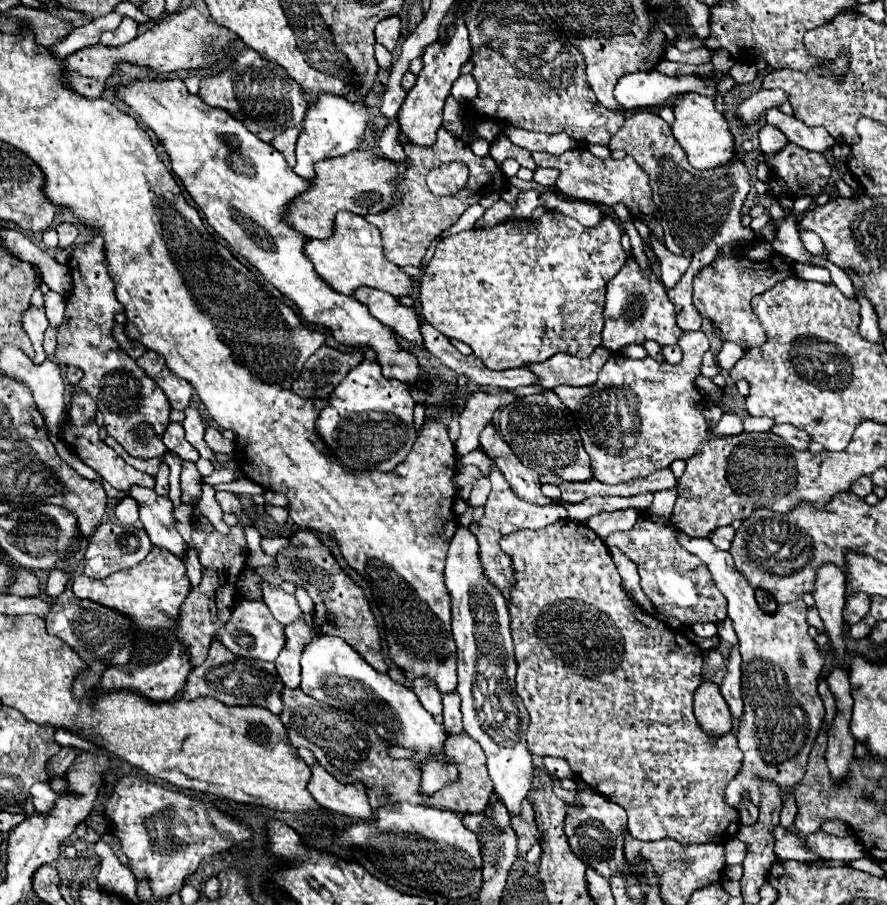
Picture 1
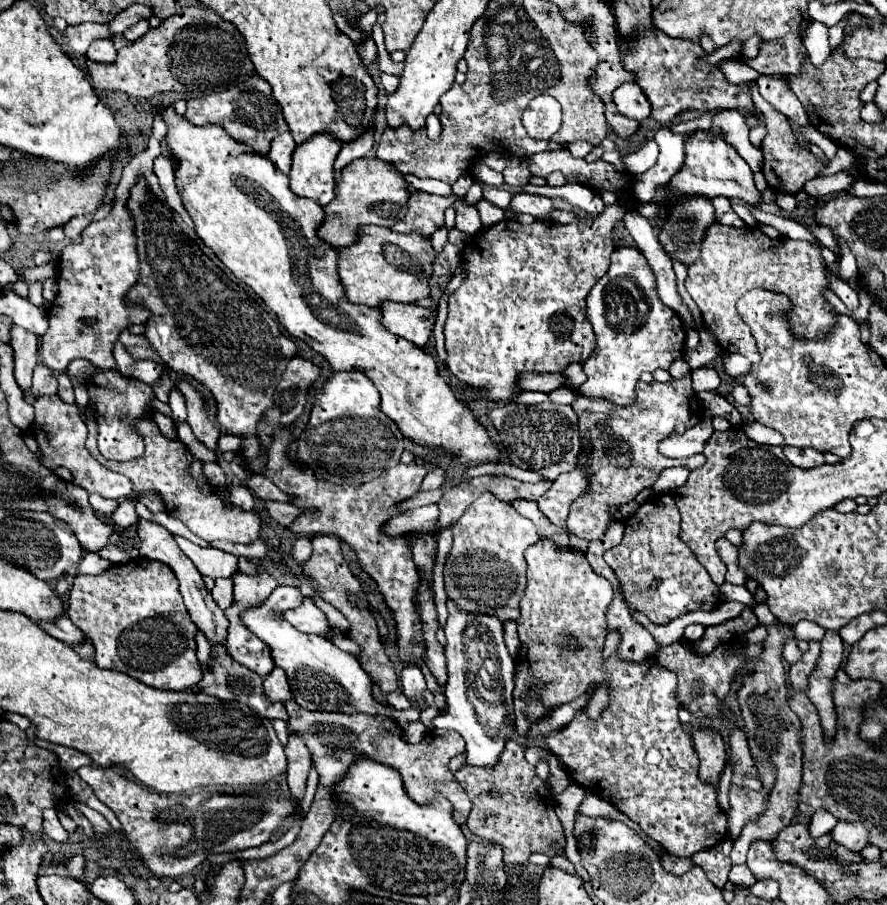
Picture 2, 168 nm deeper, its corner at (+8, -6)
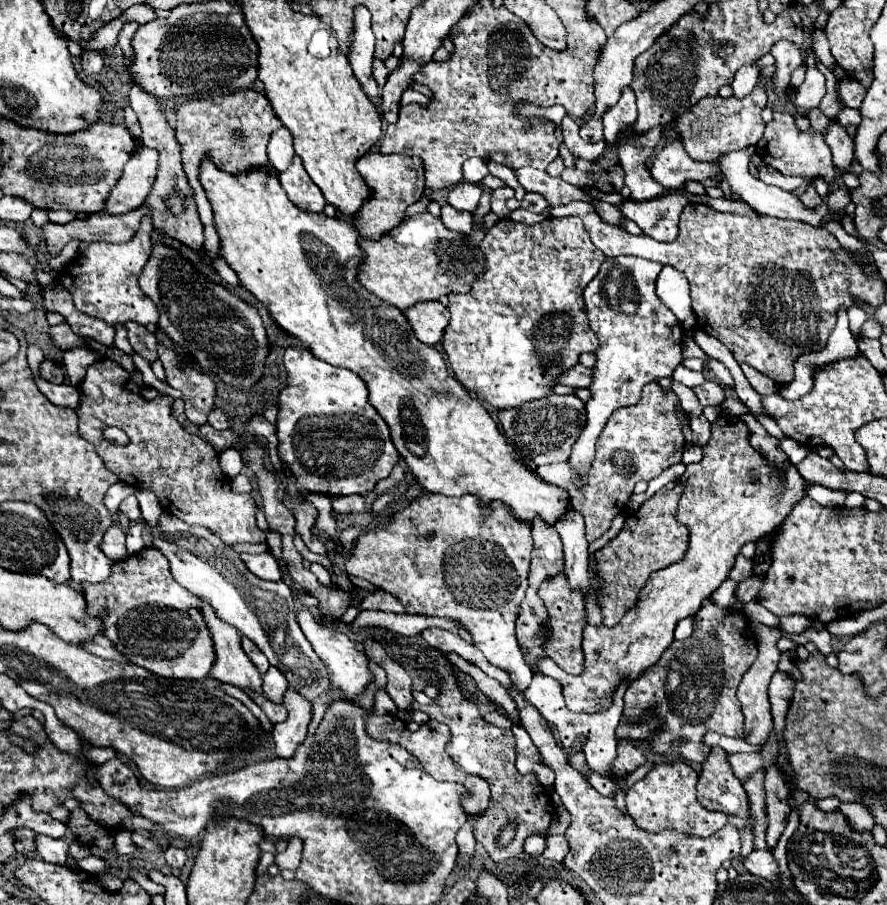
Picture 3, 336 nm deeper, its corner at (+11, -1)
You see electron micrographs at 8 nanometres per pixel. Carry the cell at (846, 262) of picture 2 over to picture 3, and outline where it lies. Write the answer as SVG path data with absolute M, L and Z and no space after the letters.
M838 188L827 197L827 204L832 212L844 210L850 202L850 191L847 188Z

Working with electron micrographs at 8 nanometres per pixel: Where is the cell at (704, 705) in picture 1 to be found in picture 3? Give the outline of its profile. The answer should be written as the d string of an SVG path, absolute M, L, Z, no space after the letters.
M718 746L712 748L710 758L702 766L698 778L698 802L706 810L722 812L726 816L748 818L748 796L728 766L726 752Z

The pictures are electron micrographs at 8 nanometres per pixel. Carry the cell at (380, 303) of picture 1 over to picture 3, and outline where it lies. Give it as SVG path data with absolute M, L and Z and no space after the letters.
M420 302L404 312L406 320L412 324L416 338L424 344L436 346L448 326L448 308L440 302Z

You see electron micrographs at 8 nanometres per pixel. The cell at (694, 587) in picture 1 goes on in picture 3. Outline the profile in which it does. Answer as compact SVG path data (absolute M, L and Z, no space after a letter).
M680 482L666 484L638 508L638 522L626 522L624 528L594 554L596 578L604 582L604 590L600 590L600 610L604 614L604 626L616 626L618 620L636 604L638 592L644 588L650 572L682 560L690 536L688 528L676 520L678 500L682 492L684 486Z

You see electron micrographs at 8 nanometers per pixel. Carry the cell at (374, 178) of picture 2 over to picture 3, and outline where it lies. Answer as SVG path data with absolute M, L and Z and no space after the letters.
M368 152L356 162L356 168L366 180L366 184L372 188L372 198L366 200L360 212L356 214L354 226L360 236L376 240L396 228L406 218L406 208L424 196L424 164L416 156Z

